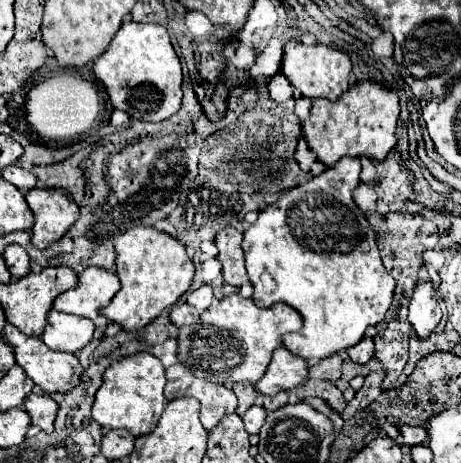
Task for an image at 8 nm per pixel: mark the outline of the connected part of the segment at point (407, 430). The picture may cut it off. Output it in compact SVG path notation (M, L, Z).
M400 424L398 430L402 434L402 442L408 444L408 446L426 444L426 440L428 440L428 432L424 432L422 426L406 426L406 424Z

